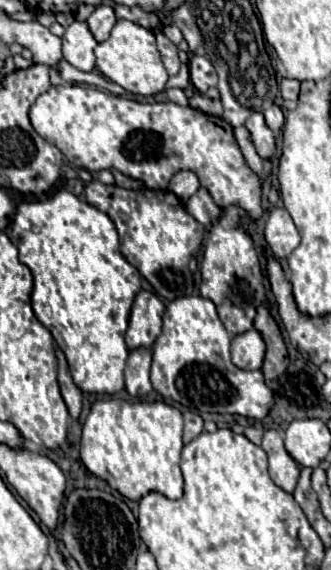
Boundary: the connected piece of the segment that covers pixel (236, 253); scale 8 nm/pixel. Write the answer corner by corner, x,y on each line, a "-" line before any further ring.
227,207
223,211
223,215
209,229
209,239
205,243
203,263
201,263
203,283
209,287
207,297
217,305
217,313
225,329
233,335
253,327
257,307
265,299
265,287
261,281
257,251
251,235
241,227
243,215
245,213
239,207

